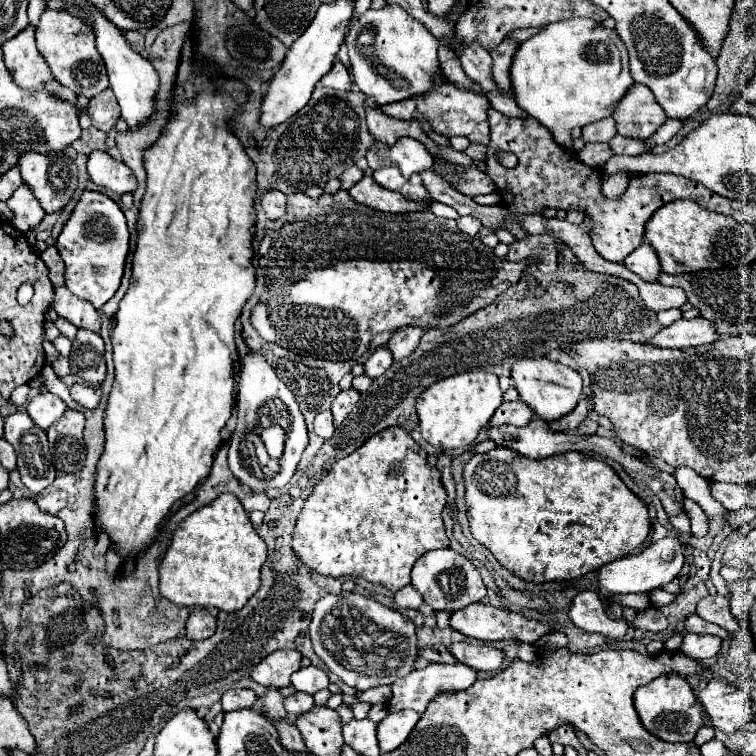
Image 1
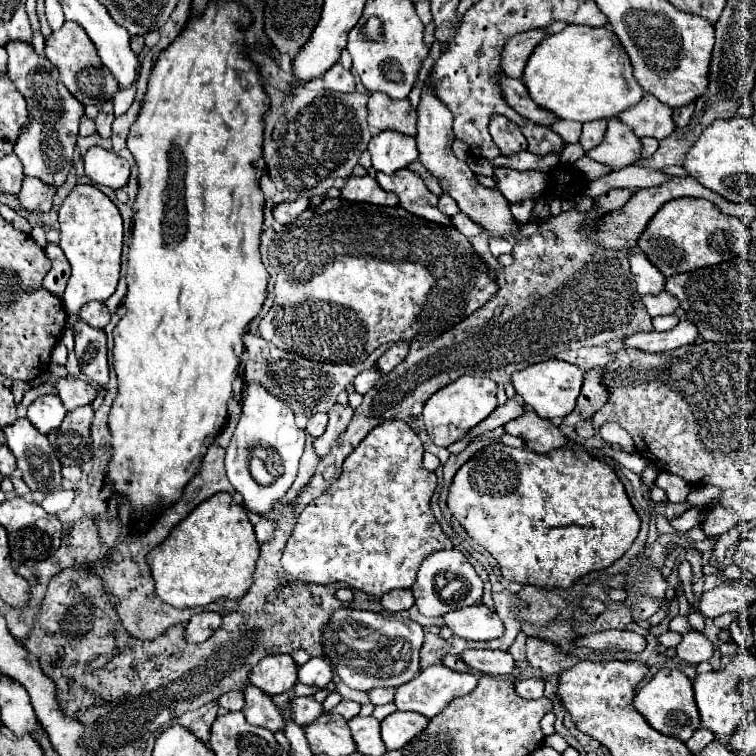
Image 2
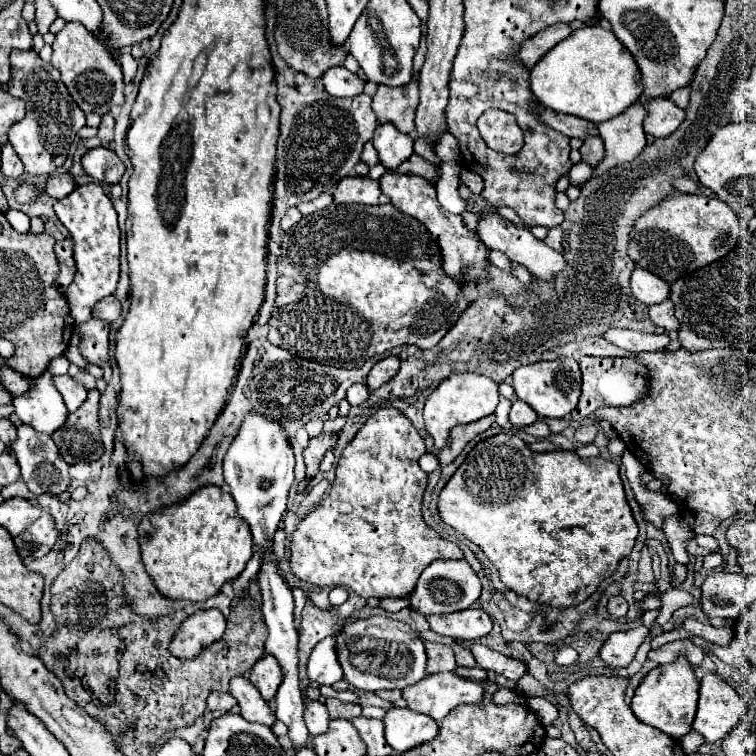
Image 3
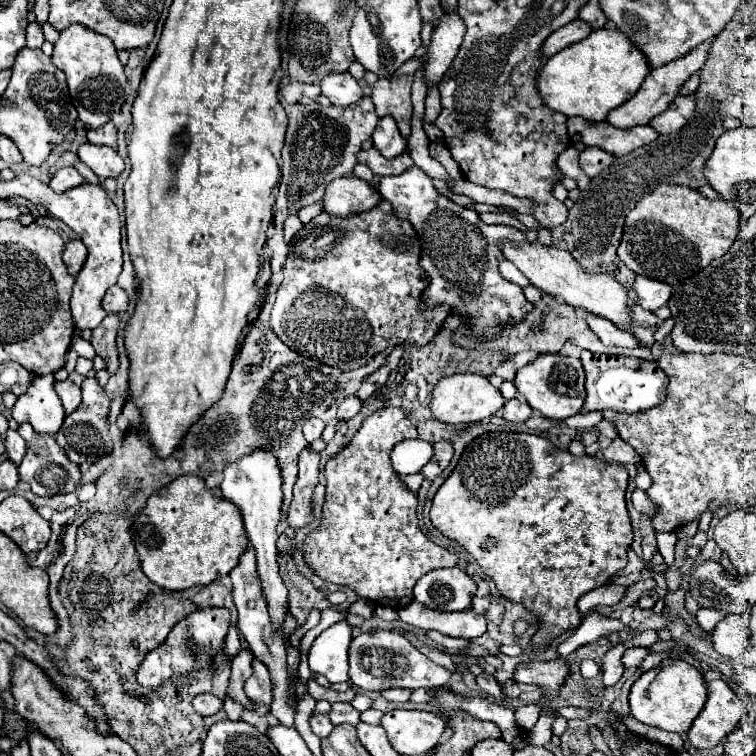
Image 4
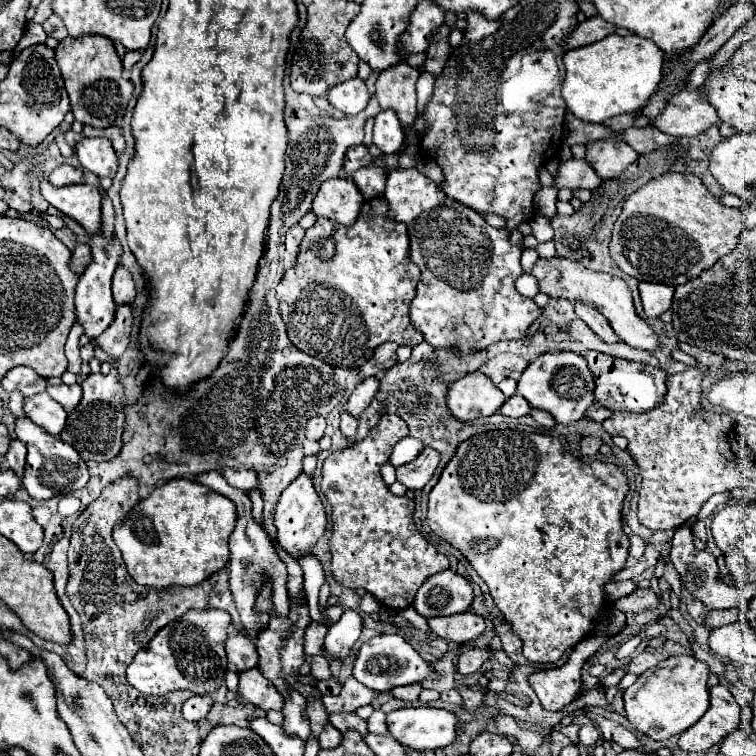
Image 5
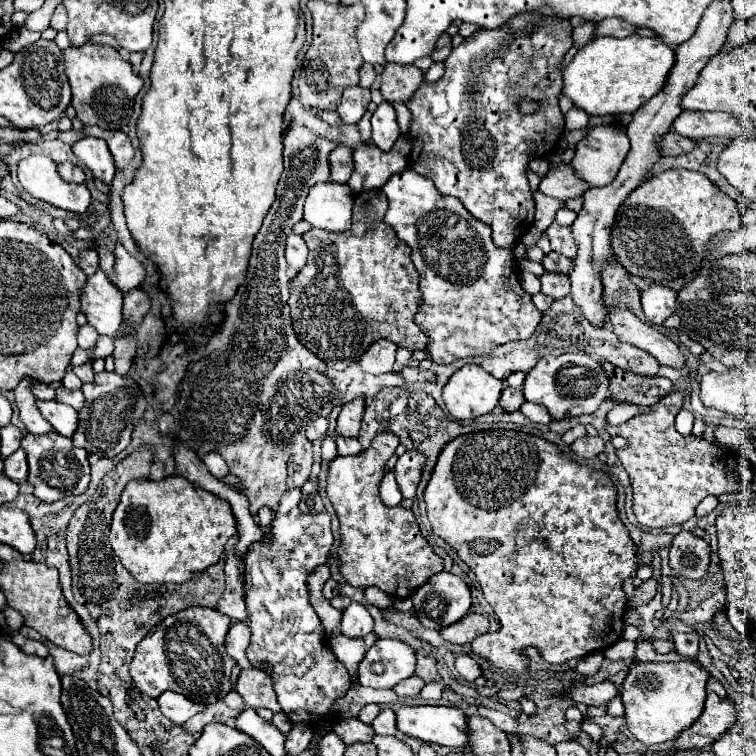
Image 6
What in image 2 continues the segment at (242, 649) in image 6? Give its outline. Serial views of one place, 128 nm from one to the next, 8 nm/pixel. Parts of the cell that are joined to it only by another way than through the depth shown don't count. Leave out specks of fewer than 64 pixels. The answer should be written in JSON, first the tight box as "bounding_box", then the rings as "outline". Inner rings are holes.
{"bounding_box":[242,684,284,732],"outline":[[[248,684],[242,688],[242,694],[246,700],[246,706],[242,708],[242,712],[250,724],[266,726],[272,732],[284,730],[284,718],[280,716],[278,708],[274,706],[274,702],[270,700],[270,696],[264,690]]]}

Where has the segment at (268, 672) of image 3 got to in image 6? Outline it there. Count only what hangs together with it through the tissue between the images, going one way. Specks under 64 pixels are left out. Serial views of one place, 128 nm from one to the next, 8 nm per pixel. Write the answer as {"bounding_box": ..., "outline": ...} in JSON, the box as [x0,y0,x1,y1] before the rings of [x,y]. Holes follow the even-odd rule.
{"bounding_box":[236,668,280,712],"outline":[[[248,668],[240,672],[236,682],[236,692],[244,698],[244,702],[250,708],[268,708],[272,712],[280,712],[272,678],[268,678],[258,668]]]}

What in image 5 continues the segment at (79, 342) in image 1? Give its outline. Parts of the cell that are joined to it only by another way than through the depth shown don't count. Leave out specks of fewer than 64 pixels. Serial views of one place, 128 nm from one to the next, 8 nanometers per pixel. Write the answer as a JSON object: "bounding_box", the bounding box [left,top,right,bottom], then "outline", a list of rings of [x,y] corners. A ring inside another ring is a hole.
{"bounding_box":[96,304,134,360],"outline":[[[120,304],[116,310],[116,320],[112,322],[112,328],[108,328],[108,332],[104,332],[104,336],[98,336],[96,342],[98,346],[112,356],[114,360],[118,360],[122,356],[122,352],[128,348],[130,344],[130,332],[132,332],[132,322],[134,322],[134,312],[130,304]]]}

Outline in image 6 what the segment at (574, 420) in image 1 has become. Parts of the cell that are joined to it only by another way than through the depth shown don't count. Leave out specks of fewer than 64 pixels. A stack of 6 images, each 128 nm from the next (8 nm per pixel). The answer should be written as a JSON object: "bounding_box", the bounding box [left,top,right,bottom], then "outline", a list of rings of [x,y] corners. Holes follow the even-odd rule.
{"bounding_box":[602,360,674,406],"outline":[[[602,360],[602,366],[610,378],[610,394],[614,400],[628,400],[630,404],[652,406],[652,404],[658,404],[662,396],[674,390],[674,384],[668,378],[658,378],[658,376],[644,378],[644,376],[628,374],[604,360]]]}

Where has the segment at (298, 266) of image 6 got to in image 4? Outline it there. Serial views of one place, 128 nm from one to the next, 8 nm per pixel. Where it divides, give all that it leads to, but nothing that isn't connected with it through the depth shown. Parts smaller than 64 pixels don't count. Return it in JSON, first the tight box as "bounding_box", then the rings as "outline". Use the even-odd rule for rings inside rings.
{"bounding_box":[284,216,302,242],"outline":[[[290,216],[290,218],[284,222],[284,238],[286,238],[286,242],[290,242],[300,228],[302,228],[300,218],[298,218],[298,216]]]}

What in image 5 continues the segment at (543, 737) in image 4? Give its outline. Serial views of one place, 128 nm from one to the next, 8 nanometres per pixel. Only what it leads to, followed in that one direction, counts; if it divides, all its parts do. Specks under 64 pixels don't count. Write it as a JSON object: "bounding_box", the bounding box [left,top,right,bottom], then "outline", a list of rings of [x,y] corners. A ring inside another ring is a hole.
{"bounding_box":[560,688,608,714],"outline":[[[592,688],[592,690],[588,690],[584,696],[580,696],[578,700],[574,700],[560,712],[563,714],[571,714],[573,711],[587,706],[602,706],[602,708],[608,708],[608,704],[604,700],[604,690]]]}

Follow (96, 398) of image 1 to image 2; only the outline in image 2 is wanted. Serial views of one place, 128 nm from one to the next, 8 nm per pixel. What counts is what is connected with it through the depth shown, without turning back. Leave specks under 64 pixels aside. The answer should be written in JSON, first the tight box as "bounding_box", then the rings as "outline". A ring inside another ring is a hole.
{"bounding_box":[54,376,96,410],"outline":[[[70,376],[54,380],[54,388],[56,388],[56,394],[60,396],[60,400],[64,402],[66,410],[76,410],[80,406],[86,406],[96,396],[94,386],[78,380],[78,378],[70,378]]]}

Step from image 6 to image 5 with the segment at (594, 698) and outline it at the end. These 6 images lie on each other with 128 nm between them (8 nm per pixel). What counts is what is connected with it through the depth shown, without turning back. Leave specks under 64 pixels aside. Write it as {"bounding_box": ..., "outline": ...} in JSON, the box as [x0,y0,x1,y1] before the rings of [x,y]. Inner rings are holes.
{"bounding_box":[528,635,624,710],"outline":[[[602,635],[586,638],[574,648],[570,660],[564,666],[536,672],[528,678],[530,686],[534,688],[536,696],[540,698],[546,710],[562,710],[584,692],[581,667],[605,645],[608,639],[609,636]],[[618,668],[618,670],[614,670],[614,672],[610,672],[608,676],[604,676],[602,680],[600,680],[600,688],[604,688],[604,690],[608,690],[608,688],[614,688],[614,686],[618,686],[618,682],[622,680],[622,676],[624,676],[624,670],[622,668]]]}

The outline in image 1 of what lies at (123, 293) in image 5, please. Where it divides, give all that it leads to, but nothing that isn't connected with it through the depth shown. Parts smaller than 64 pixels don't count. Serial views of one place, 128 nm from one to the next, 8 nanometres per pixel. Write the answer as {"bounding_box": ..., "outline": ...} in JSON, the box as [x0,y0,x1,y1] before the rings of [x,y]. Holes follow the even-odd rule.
{"bounding_box":[52,288,100,332],"outline":[[[56,288],[54,290],[54,302],[52,308],[58,312],[58,316],[70,320],[78,328],[88,328],[92,332],[100,332],[100,314],[98,310],[88,304],[86,300],[80,300],[68,292],[68,288]]]}

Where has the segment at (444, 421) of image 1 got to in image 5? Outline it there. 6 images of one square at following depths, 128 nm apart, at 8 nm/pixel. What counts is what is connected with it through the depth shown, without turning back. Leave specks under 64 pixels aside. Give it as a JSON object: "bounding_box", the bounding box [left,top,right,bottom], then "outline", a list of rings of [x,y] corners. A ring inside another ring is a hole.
{"bounding_box":[390,370,506,468],"outline":[[[480,370],[466,374],[464,378],[456,380],[446,394],[446,404],[450,414],[460,422],[470,422],[480,416],[490,416],[498,412],[504,404],[506,396],[500,388]],[[407,436],[396,443],[394,446],[394,452],[390,456],[390,462],[398,468],[410,460],[414,460],[414,456],[421,452],[424,448],[424,443],[416,438]]]}

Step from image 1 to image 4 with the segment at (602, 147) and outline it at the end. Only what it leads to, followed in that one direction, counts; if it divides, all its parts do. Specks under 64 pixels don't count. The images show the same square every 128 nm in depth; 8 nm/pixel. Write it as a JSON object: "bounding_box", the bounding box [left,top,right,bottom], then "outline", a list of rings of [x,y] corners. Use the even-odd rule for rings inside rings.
{"bounding_box":[608,38,714,128],"outline":[[[714,38],[698,44],[686,56],[682,56],[678,60],[672,60],[672,62],[660,66],[660,68],[654,68],[650,72],[648,80],[644,80],[644,88],[640,88],[640,92],[636,92],[636,96],[632,96],[632,100],[628,100],[628,104],[624,104],[624,108],[616,108],[616,112],[610,112],[608,122],[616,128],[632,128],[632,126],[638,126],[638,124],[648,124],[654,116],[664,112],[672,104],[672,100],[680,94],[680,88],[684,86],[684,82],[704,66],[704,62],[710,54],[712,42],[714,42]]]}

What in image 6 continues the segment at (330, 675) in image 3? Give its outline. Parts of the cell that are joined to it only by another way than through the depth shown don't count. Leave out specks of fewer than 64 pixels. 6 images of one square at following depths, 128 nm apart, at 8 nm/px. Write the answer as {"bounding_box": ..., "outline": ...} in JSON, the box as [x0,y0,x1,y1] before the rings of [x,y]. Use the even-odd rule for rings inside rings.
{"bounding_box":[342,602,374,636],"outline":[[[352,602],[342,612],[342,634],[346,636],[366,636],[372,632],[372,626],[374,626],[374,620],[370,612],[358,602]]]}

